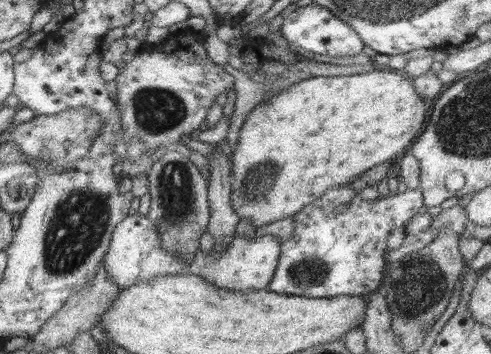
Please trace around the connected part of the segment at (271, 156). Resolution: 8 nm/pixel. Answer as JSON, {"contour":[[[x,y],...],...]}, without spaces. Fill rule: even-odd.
{"contour":[[[374,66],[370,71],[363,70],[360,74],[356,75],[336,77],[318,76],[308,78],[304,81],[297,81],[294,85],[289,85],[287,88],[279,91],[279,94],[270,96],[263,104],[258,104],[255,108],[252,108],[246,116],[246,120],[239,132],[238,142],[236,143],[236,147],[234,147],[234,153],[232,153],[230,202],[232,202],[236,214],[241,219],[249,220],[254,228],[263,227],[276,221],[293,217],[296,213],[302,211],[304,207],[307,207],[310,203],[316,201],[316,199],[320,199],[326,191],[338,186],[352,184],[364,172],[374,167],[374,165],[380,165],[384,161],[390,161],[396,155],[402,155],[404,151],[409,150],[408,147],[412,145],[412,141],[422,131],[424,121],[426,121],[426,115],[424,113],[428,109],[431,109],[434,104],[432,99],[431,101],[425,101],[425,99],[418,97],[418,95],[419,93],[415,90],[412,77],[387,67],[380,68]]]}

